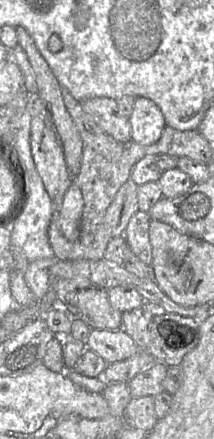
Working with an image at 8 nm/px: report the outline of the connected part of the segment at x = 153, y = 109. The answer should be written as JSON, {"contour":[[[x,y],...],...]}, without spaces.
{"contour":[[[135,97],[129,122],[132,142],[143,146],[158,142],[166,127],[160,108],[152,100],[144,97]]]}

